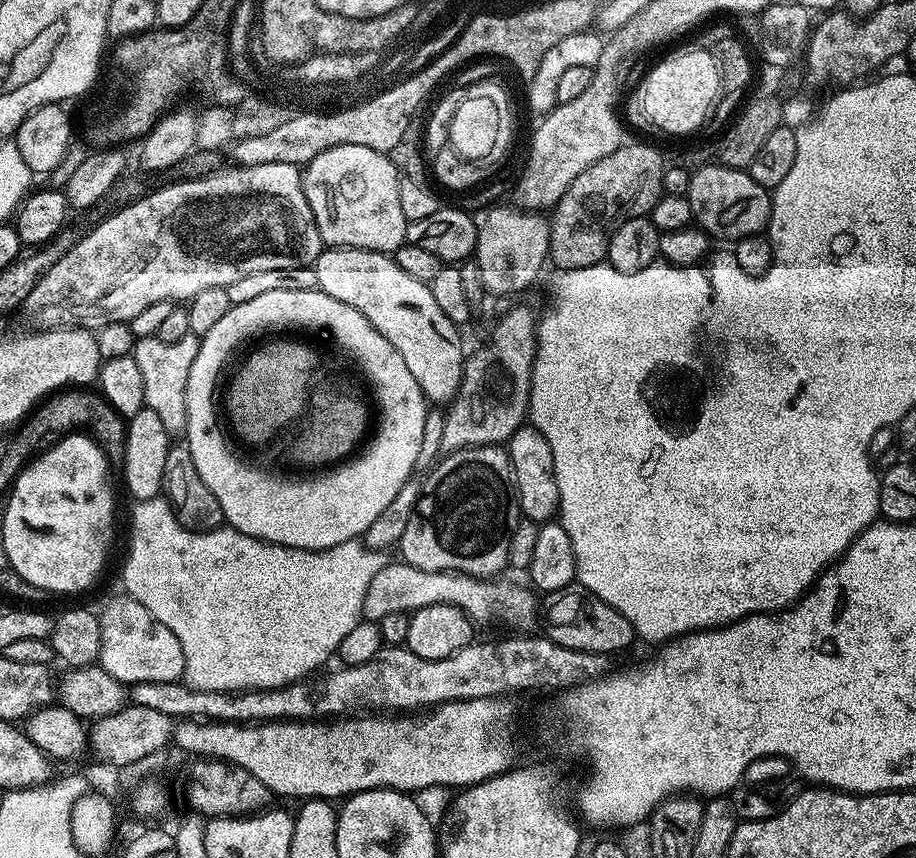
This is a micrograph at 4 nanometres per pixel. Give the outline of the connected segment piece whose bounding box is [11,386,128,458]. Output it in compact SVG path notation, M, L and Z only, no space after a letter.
M80 386L73 387L71 390L61 390L47 397L11 433L16 440L16 444L12 444L12 452L28 452L35 457L45 442L79 432L91 436L103 448L105 456L109 458L123 457L124 439L128 436L125 417L119 416L114 410L114 406L110 406L99 391L85 390Z

